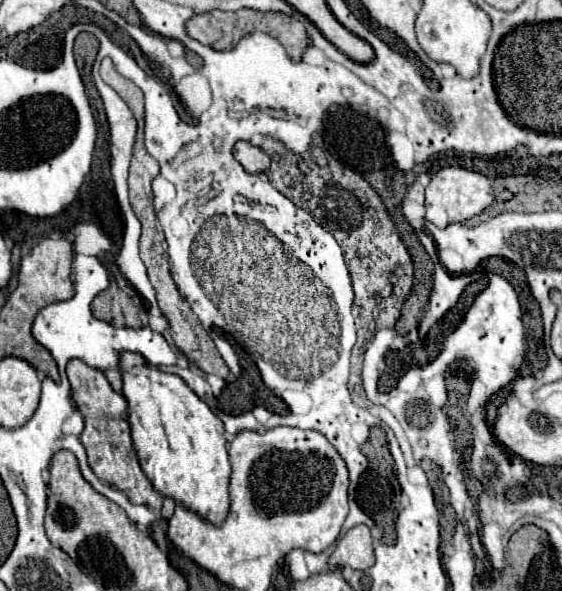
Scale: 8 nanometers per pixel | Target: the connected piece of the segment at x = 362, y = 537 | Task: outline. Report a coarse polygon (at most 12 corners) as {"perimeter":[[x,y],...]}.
{"perimeter":[[367,525],[349,529],[329,557],[331,567],[375,563]]}

